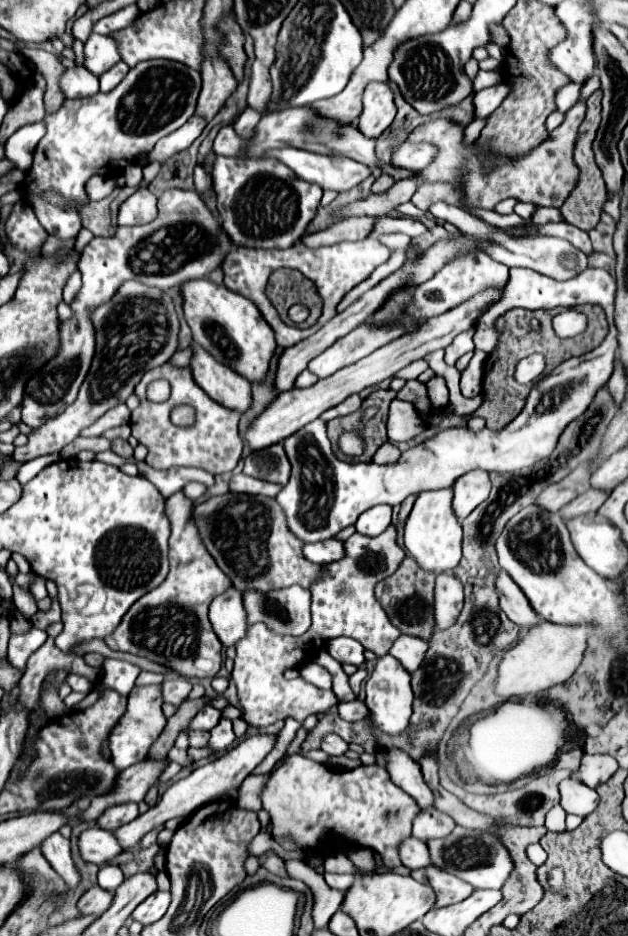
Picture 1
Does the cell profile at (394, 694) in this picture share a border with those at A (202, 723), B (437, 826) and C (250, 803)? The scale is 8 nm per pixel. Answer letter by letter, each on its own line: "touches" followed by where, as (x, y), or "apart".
A: apart
B: apart
C: apart

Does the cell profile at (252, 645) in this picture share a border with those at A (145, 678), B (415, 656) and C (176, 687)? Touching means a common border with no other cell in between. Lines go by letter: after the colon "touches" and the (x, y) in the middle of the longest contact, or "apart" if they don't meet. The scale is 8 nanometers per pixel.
A: apart
B: touches (394, 642)
C: apart

